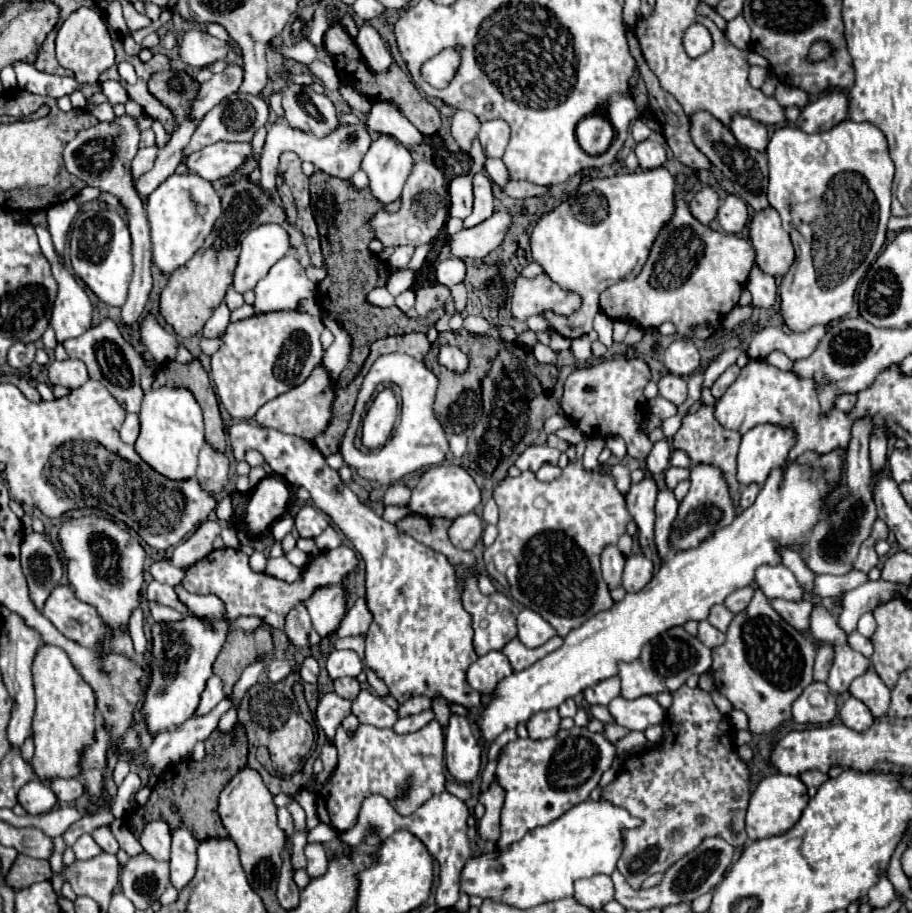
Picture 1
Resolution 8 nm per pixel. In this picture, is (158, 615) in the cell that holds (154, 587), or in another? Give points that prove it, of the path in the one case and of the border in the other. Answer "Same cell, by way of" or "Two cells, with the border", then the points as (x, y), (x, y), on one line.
Two cells, with the border (146, 601), (161, 602), (166, 606), (171, 606), (172, 608), (175, 608), (176, 610), (178, 610), (178, 612), (181, 612), (183, 615)

